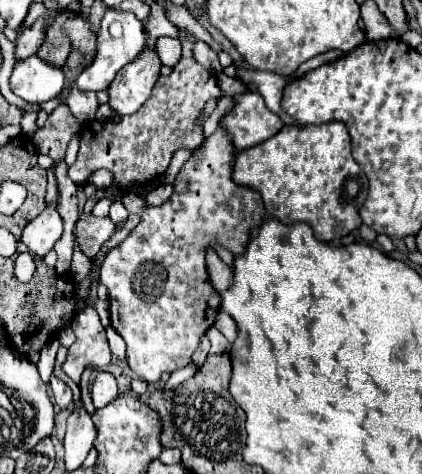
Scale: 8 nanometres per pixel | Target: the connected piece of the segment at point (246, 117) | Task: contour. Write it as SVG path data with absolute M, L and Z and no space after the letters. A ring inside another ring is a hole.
M247 91L233 100L233 110L219 120L219 126L231 136L235 152L261 144L283 128L281 118L265 106L261 94Z

